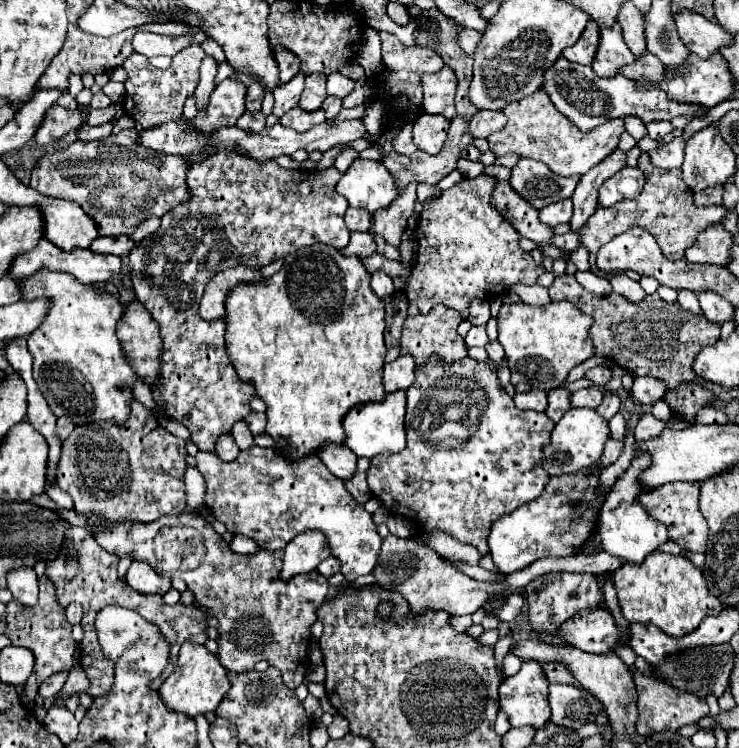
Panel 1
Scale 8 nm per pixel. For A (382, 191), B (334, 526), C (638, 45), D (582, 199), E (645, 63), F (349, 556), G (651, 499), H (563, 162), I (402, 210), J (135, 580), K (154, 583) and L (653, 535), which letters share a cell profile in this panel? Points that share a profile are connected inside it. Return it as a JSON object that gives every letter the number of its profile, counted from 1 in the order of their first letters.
{"A":1,"B":2,"C":3,"D":4,"E":5,"F":2,"G":6,"H":7,"I":8,"J":9,"K":9,"L":10}

